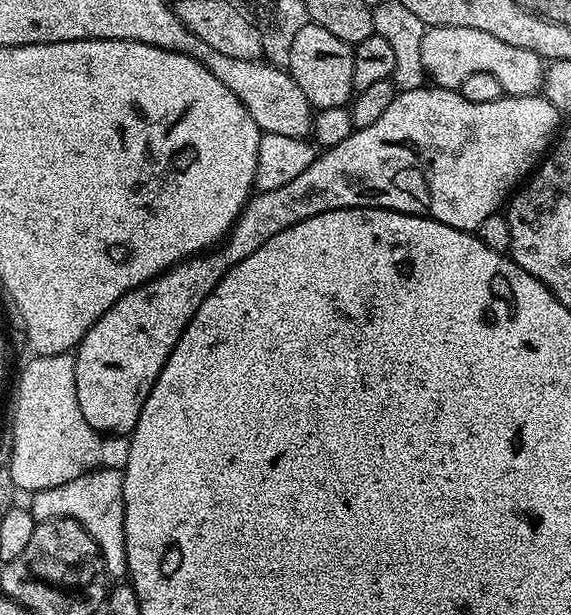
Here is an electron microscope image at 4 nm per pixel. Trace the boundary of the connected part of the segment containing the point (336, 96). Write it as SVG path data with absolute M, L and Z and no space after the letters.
M309 22L298 30L289 48L289 63L286 70L297 81L297 89L305 93L312 108L324 111L334 107L347 107L352 102L355 86L353 85L353 53L352 44L341 41L341 37L333 37L321 25Z

